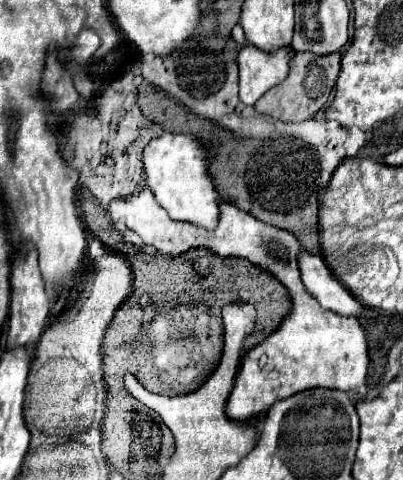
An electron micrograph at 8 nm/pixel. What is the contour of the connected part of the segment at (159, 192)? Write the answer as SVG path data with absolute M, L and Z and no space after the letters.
M163 133L147 143L143 149L143 165L147 175L147 185L153 191L157 203L169 213L171 219L191 221L205 229L215 229L219 219L219 195L209 181L205 171L207 155L201 149L201 141L193 139L191 135L181 133Z

